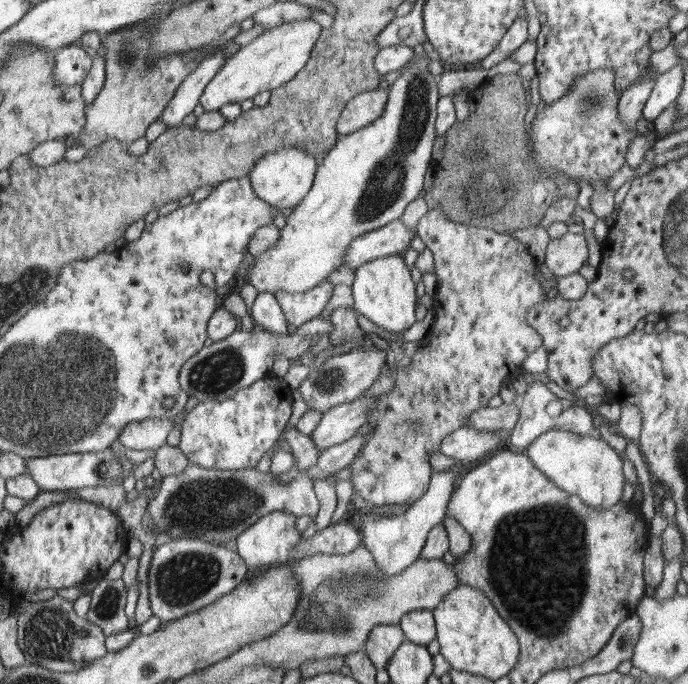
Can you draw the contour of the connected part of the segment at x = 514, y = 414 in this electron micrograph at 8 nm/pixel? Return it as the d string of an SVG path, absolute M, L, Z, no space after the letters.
M519 400L514 403L502 403L498 407L480 408L468 418L468 428L475 430L500 431L505 429L511 432L520 418Z

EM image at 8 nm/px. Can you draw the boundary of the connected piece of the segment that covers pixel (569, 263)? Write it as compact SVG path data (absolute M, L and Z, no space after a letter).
M564 233L563 237L551 239L546 249L544 263L554 276L568 276L587 264L588 245L583 233Z

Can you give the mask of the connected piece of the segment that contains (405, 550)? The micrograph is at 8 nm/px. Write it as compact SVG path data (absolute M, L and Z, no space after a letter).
M464 460L458 462L456 470L434 473L431 476L430 486L427 488L426 494L412 503L404 514L381 516L368 514L368 512L364 513L362 510L354 510L352 504L350 508L348 507L345 518L351 521L362 534L362 546L368 548L372 552L372 556L375 556L376 566L380 568L380 572L384 572L386 576L391 577L399 574L420 559L423 545L427 542L432 528L443 522L447 514L448 501L452 498L456 476L458 476L463 465L467 463L468 461Z

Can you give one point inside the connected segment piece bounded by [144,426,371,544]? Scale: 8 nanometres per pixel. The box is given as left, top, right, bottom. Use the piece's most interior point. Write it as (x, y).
(216, 506)

